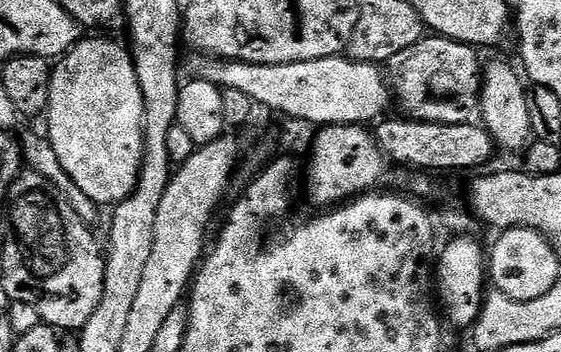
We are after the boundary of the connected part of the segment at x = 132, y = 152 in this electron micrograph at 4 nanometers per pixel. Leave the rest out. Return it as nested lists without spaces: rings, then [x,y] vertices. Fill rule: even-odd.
[[[83,38],[78,43],[73,44],[70,51],[53,65],[50,74],[50,106],[48,109],[48,117],[50,116],[48,139],[50,145],[56,150],[56,158],[60,158],[60,166],[64,166],[64,170],[68,170],[68,178],[72,178],[72,182],[76,182],[76,186],[80,186],[80,190],[84,190],[84,194],[88,194],[88,198],[92,198],[92,202],[99,206],[105,206],[105,204],[113,206],[127,200],[134,193],[138,175],[142,169],[142,155],[144,154],[144,94],[140,94],[140,82],[136,78],[134,57],[125,47],[123,48],[114,40],[89,40],[89,38]]]

